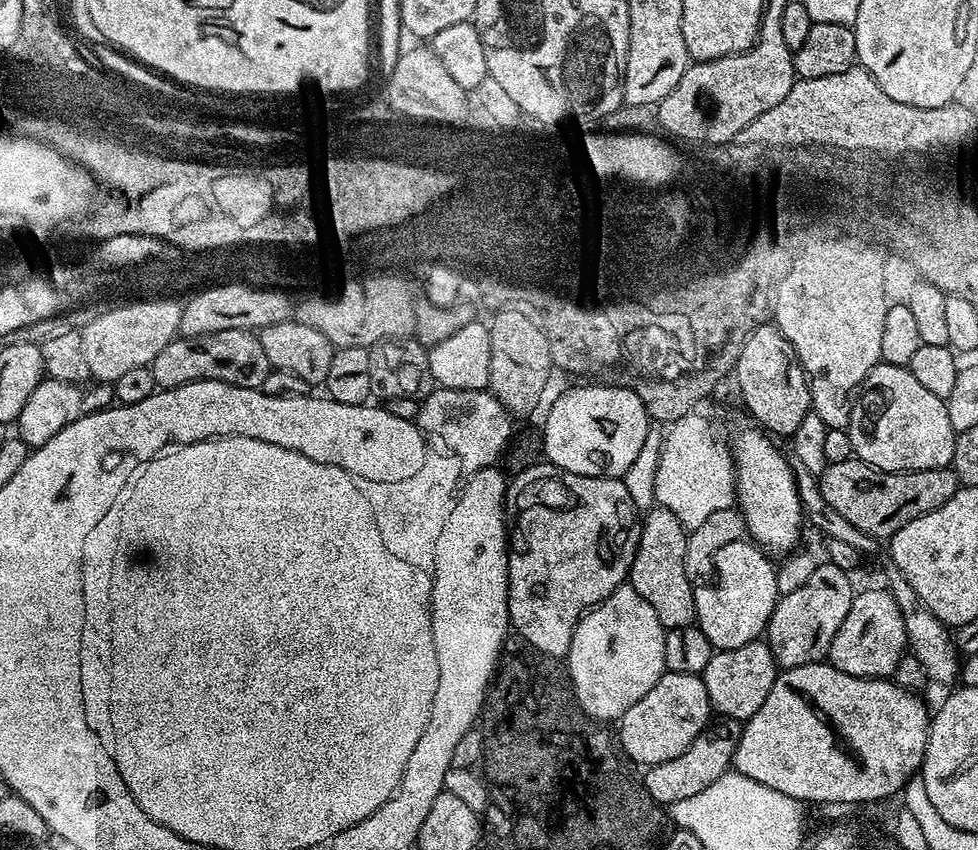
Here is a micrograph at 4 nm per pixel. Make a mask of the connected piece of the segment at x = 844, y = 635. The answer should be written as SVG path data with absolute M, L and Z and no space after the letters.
M868 588L853 595L850 611L846 613L842 626L838 626L838 634L834 634L834 642L826 657L827 663L833 664L838 670L867 680L891 677L908 648L902 613L892 593L880 588Z

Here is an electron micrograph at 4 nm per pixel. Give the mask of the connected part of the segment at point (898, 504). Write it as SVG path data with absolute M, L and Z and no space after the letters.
M855 458L829 464L818 479L825 502L862 533L877 538L890 538L902 530L906 522L914 522L914 518L922 518L922 514L938 510L938 506L954 498L958 487L951 467L917 472L883 472Z

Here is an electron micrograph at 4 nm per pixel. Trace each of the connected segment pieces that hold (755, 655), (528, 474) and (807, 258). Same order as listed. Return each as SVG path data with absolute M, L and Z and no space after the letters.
M758 639L734 650L713 651L710 662L706 662L702 679L709 705L715 711L717 708L721 717L747 722L754 714L758 714L758 706L766 702L766 694L770 694L770 686L774 686L777 675L778 665L768 651L767 643Z
M541 462L532 468L527 468L524 472L515 473L511 477L504 498L504 514L507 524L506 543L508 546L508 618L511 627L525 640L521 641L529 649L549 658L563 657L568 651L569 639L572 631L576 629L580 617L589 608L596 607L607 596L614 594L614 590L628 580L628 572L632 569L636 547L640 541L641 521L638 519L636 506L631 501L630 493L626 490L623 479L610 476L579 476L578 474L570 474L561 468L555 468L553 464Z
M813 234L808 237L807 243L799 245L800 253L793 258L776 296L774 292L774 323L796 351L796 357L808 376L812 411L826 422L828 429L847 428L852 413L850 397L863 385L868 371L881 363L882 322L886 322L881 295L881 267L877 257L865 248L864 243L832 236L823 244L820 239L819 235Z

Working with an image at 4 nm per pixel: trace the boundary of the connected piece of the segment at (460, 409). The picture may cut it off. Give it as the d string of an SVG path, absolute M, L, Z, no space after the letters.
M436 386L419 404L416 416L414 412L416 427L440 447L437 449L458 458L461 473L471 474L491 468L503 457L506 442L514 431L514 420L490 391L454 390Z

